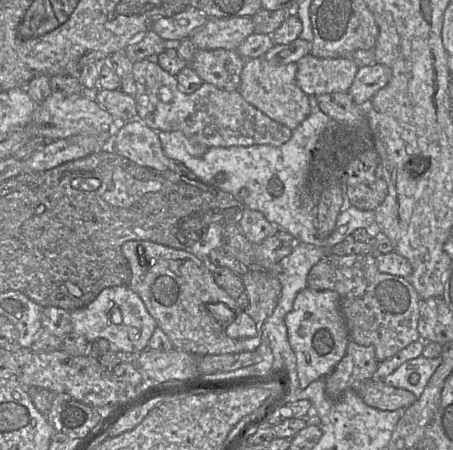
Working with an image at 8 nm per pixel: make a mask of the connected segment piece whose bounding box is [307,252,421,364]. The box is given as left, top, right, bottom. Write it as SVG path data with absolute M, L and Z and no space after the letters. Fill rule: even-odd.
M328 252L310 270L307 286L339 294L350 340L373 346L378 364L420 340L417 327L421 299L417 291L407 278L379 272L373 254L338 256Z

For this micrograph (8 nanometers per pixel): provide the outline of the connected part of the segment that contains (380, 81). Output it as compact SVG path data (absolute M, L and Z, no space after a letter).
M383 64L362 66L358 69L348 94L363 109L374 95L384 88L391 78L391 70Z

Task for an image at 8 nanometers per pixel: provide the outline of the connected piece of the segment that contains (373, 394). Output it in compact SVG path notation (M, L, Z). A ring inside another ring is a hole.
M376 377L364 380L352 389L358 393L365 404L383 411L404 410L417 400L410 391L387 386L383 379Z

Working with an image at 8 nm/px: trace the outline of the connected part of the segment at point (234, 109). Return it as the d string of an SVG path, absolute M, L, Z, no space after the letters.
M144 59L133 64L132 75L136 82L135 100L137 104L137 118L153 130L180 131L192 145L207 149L213 147L272 145L281 146L292 137L293 130L275 122L263 112L249 104L241 96L239 90L226 91L216 86L203 82L198 90L192 94L181 91L176 76L162 69L157 62Z

